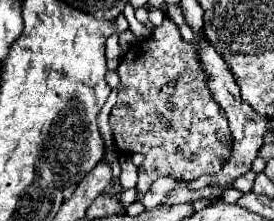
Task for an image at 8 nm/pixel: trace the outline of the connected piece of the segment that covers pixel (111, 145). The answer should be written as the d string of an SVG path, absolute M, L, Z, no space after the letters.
M112 89L103 109L101 109L98 118L97 125L103 141L105 141L105 147L109 151L115 151L115 139L113 139L113 133L111 132L111 127L109 124L109 116L114 103L117 102L117 90Z

